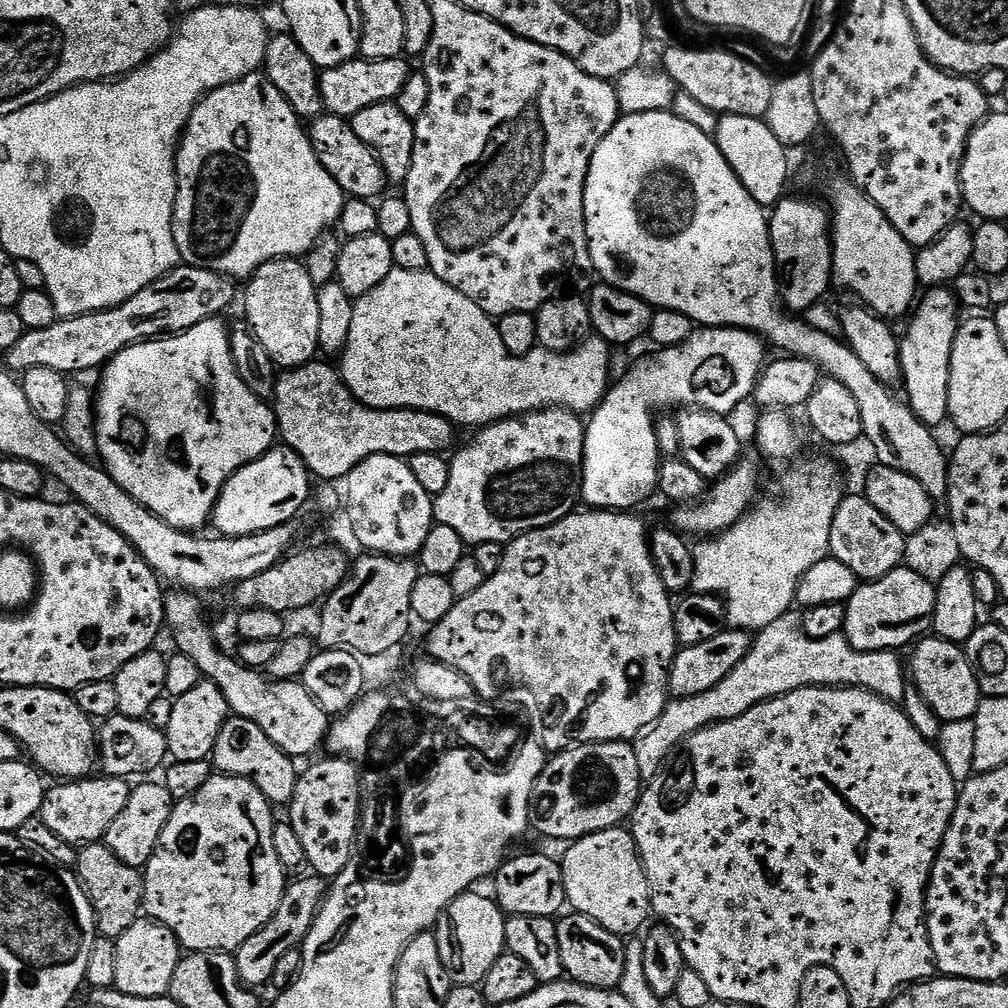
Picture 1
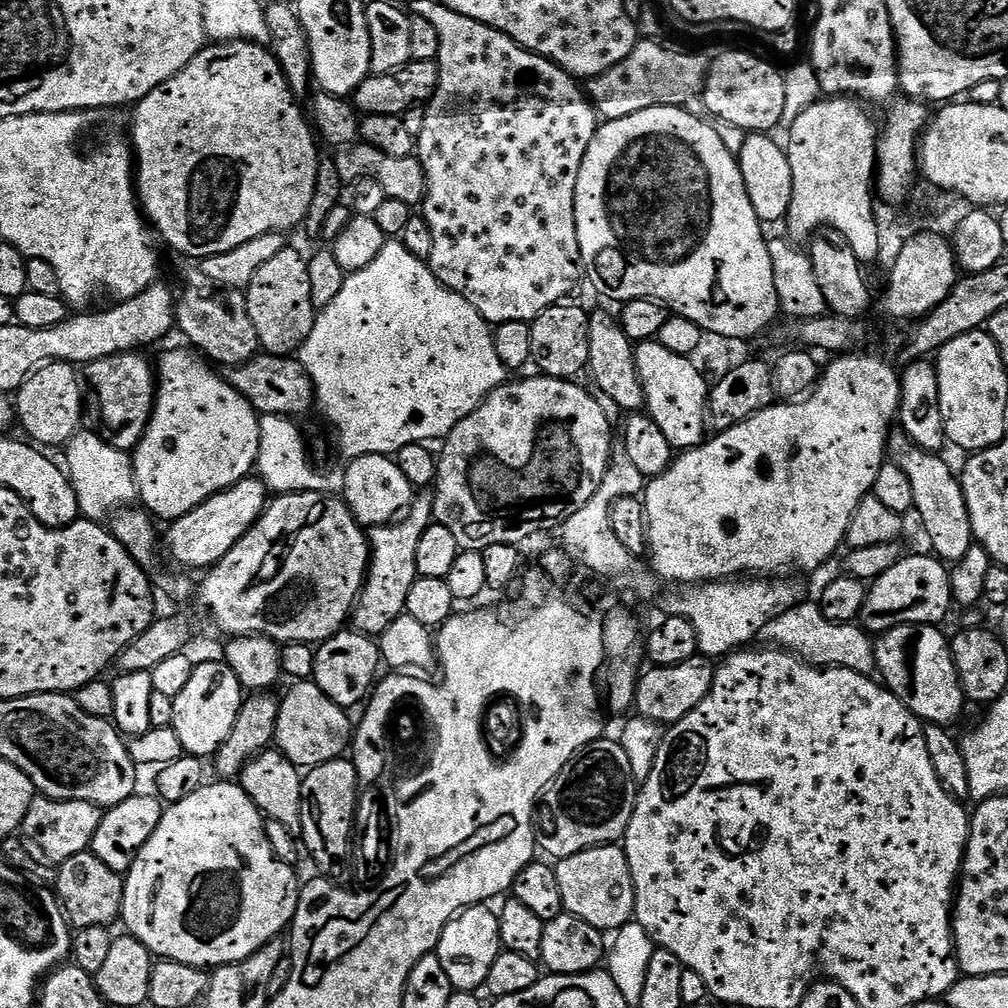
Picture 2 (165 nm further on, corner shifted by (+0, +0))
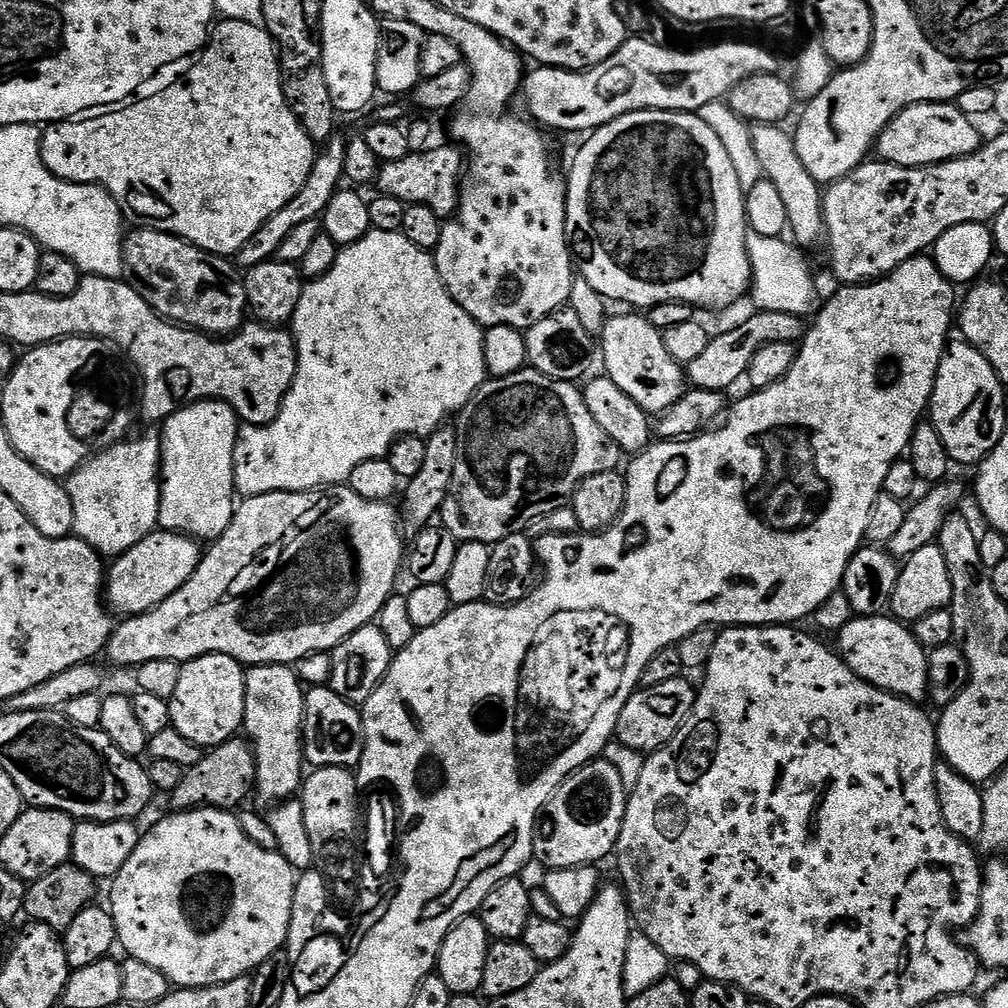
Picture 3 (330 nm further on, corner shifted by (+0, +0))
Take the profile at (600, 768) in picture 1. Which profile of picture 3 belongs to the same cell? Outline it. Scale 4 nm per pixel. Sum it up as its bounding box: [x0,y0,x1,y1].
[532,758,629,869]

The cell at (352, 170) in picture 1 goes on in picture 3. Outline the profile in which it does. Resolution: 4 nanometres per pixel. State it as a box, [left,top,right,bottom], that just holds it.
[378,146,466,218]

